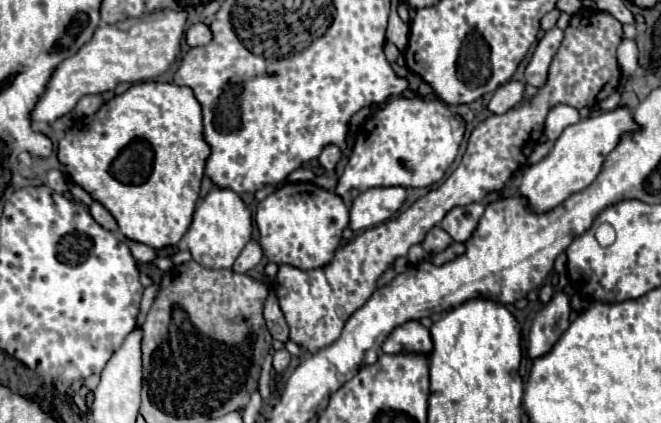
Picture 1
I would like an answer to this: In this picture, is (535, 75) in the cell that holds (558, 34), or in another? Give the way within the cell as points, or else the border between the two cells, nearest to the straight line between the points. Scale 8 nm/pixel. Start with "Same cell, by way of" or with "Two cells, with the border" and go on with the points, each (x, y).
Same cell, by way of (543, 45), (541, 78)

